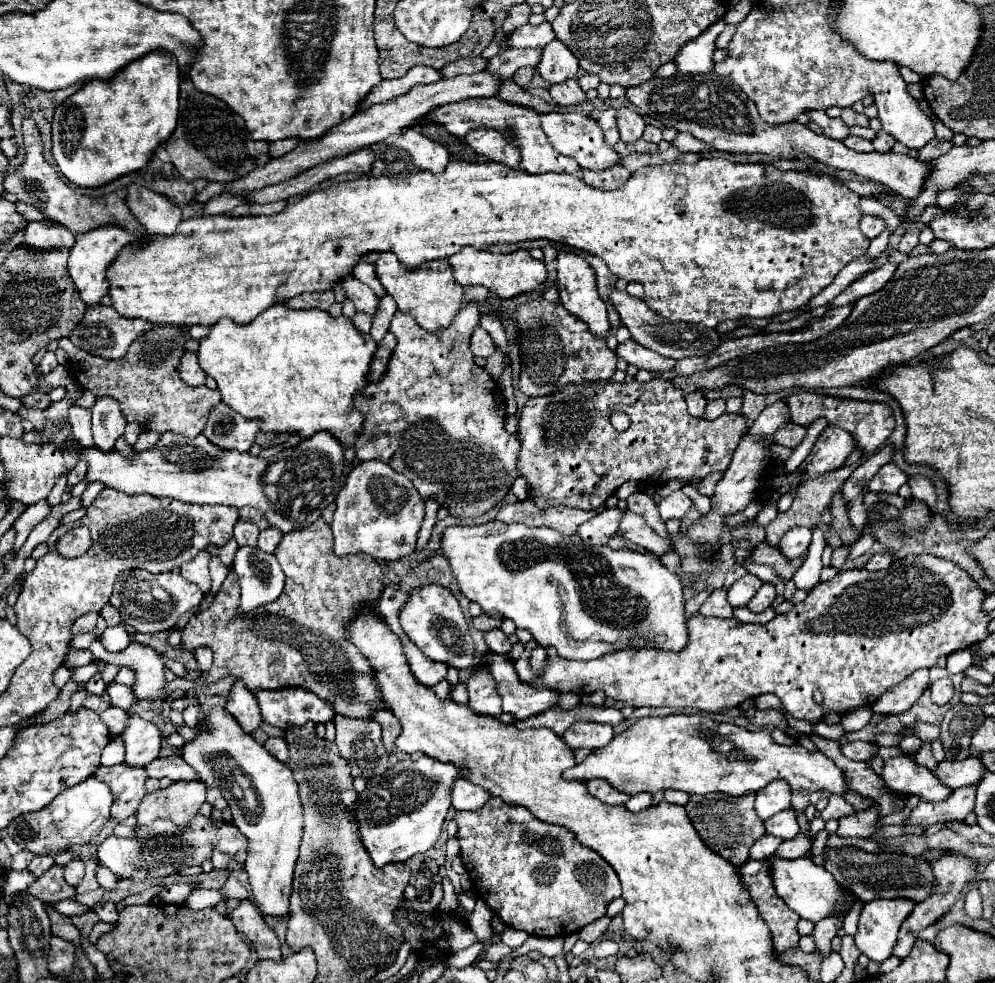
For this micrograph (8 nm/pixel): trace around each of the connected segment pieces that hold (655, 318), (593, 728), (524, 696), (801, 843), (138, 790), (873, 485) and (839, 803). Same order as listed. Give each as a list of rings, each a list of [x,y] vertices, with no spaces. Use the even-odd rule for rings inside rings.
[[[613,290],[609,294],[615,310],[621,316],[623,326],[631,332],[631,338],[641,344],[643,348],[649,348],[653,352],[659,352],[665,358],[681,360],[689,356],[703,356],[711,352],[711,328],[705,324],[689,324],[689,322],[669,322],[661,318],[657,312],[653,312],[641,298],[629,296],[625,290]]]
[[[575,722],[563,734],[563,742],[571,750],[577,750],[577,748],[597,750],[607,746],[611,738],[613,738],[613,728],[609,724],[599,724],[599,722]]]
[[[485,652],[477,662],[477,668],[481,666],[487,666],[495,678],[497,694],[503,700],[503,712],[513,714],[517,720],[527,720],[529,716],[545,712],[559,704],[561,692],[547,686],[535,688],[525,684],[517,676],[515,666],[507,656]]]
[[[799,834],[795,840],[785,840],[777,852],[775,852],[775,858],[785,858],[785,860],[793,860],[793,858],[799,858],[803,854],[807,854],[811,848],[811,840],[809,836],[805,834]]]
[[[117,764],[111,768],[101,766],[93,776],[111,784],[111,792],[117,796],[117,802],[111,806],[111,816],[117,822],[123,822],[127,816],[137,812],[139,802],[145,796],[145,782],[149,778],[145,768],[131,768],[127,764]]]
[[[885,464],[869,482],[869,492],[885,492],[885,494],[897,494],[899,488],[907,482],[907,476],[899,472],[899,468],[893,468],[893,464]]]
[[[831,794],[829,796],[829,804],[819,812],[815,812],[815,818],[821,818],[821,820],[831,820],[831,818],[835,818],[835,820],[839,820],[839,818],[843,818],[843,816],[849,816],[849,814],[855,814],[855,810],[851,808],[851,804],[843,798],[843,796],[837,796],[837,794]]]

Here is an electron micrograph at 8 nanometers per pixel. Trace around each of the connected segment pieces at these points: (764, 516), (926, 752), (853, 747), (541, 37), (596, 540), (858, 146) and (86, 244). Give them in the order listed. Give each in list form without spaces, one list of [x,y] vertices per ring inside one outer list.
[[[777,504],[764,506],[762,511],[756,516],[756,521],[765,528],[777,517],[778,513]]]
[[[923,744],[921,748],[919,748],[919,752],[917,752],[917,756],[911,756],[915,762],[921,762],[921,764],[925,764],[927,768],[933,768],[935,764],[937,764],[937,760],[933,758],[933,754],[931,754],[931,746],[929,744]]]
[[[845,742],[841,744],[841,754],[851,760],[869,760],[871,756],[877,756],[873,742]]]
[[[543,22],[541,26],[525,24],[523,28],[515,28],[515,32],[505,36],[509,48],[545,48],[553,38],[555,34],[549,22]]]
[[[607,508],[599,512],[595,518],[591,518],[587,524],[581,524],[577,532],[579,536],[583,536],[585,544],[603,546],[619,530],[621,518],[623,518],[623,512],[619,508]]]
[[[849,134],[849,136],[843,140],[843,144],[845,144],[847,148],[855,150],[855,152],[870,153],[874,151],[873,145],[869,140],[861,138],[861,136],[853,136],[853,134]]]
[[[107,226],[107,228],[99,228],[99,230],[91,230],[87,234],[77,234],[75,236],[75,248],[71,250],[71,258],[69,258],[69,276],[75,282],[81,300],[87,306],[95,306],[101,302],[101,298],[109,292],[109,280],[107,280],[107,268],[111,266],[111,262],[119,256],[119,252],[135,242],[137,232],[127,232],[119,226]]]

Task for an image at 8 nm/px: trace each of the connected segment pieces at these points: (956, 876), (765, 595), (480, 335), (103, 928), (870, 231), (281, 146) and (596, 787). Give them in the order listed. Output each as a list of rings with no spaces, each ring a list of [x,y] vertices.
[[[945,852],[941,860],[937,860],[937,862],[931,864],[931,868],[933,868],[933,876],[935,876],[935,880],[937,880],[937,886],[933,886],[933,892],[931,892],[923,902],[917,902],[917,904],[915,904],[913,912],[911,912],[909,918],[903,922],[901,932],[899,932],[899,938],[897,938],[897,944],[895,944],[895,948],[893,948],[893,956],[897,956],[899,960],[903,960],[903,958],[911,952],[913,942],[917,940],[919,932],[921,932],[923,928],[935,924],[935,922],[947,912],[947,908],[949,908],[951,904],[955,904],[955,900],[961,896],[961,888],[963,888],[965,884],[969,884],[969,882],[977,876],[973,860],[969,860],[969,858],[961,856],[961,854],[953,854],[953,852]]]
[[[763,584],[761,588],[759,588],[759,592],[751,598],[751,602],[747,604],[747,608],[751,610],[751,612],[763,612],[763,610],[767,610],[771,604],[773,604],[773,600],[775,600],[775,588],[771,586],[771,584]]]
[[[477,326],[471,336],[471,352],[475,356],[491,356],[495,352],[495,344],[491,336],[481,326]]]
[[[99,921],[93,928],[90,936],[89,941],[96,945],[95,943],[97,940],[104,934],[107,934],[109,932],[112,932],[115,929],[115,924],[109,924],[103,921]]]
[[[865,214],[861,218],[861,230],[867,238],[877,238],[883,230],[885,230],[885,220],[879,218],[879,216],[871,216],[871,214]]]
[[[277,140],[277,142],[271,142],[271,144],[269,144],[269,156],[271,156],[271,158],[285,156],[285,154],[291,152],[297,144],[299,144],[299,140]]]
[[[599,778],[587,780],[587,788],[589,788],[591,796],[595,796],[597,800],[601,800],[605,804],[625,804],[631,798],[629,794],[613,788],[607,780],[599,780]]]

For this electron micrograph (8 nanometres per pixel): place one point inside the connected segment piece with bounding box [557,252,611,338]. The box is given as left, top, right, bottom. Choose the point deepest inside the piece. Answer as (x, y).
(575, 278)

